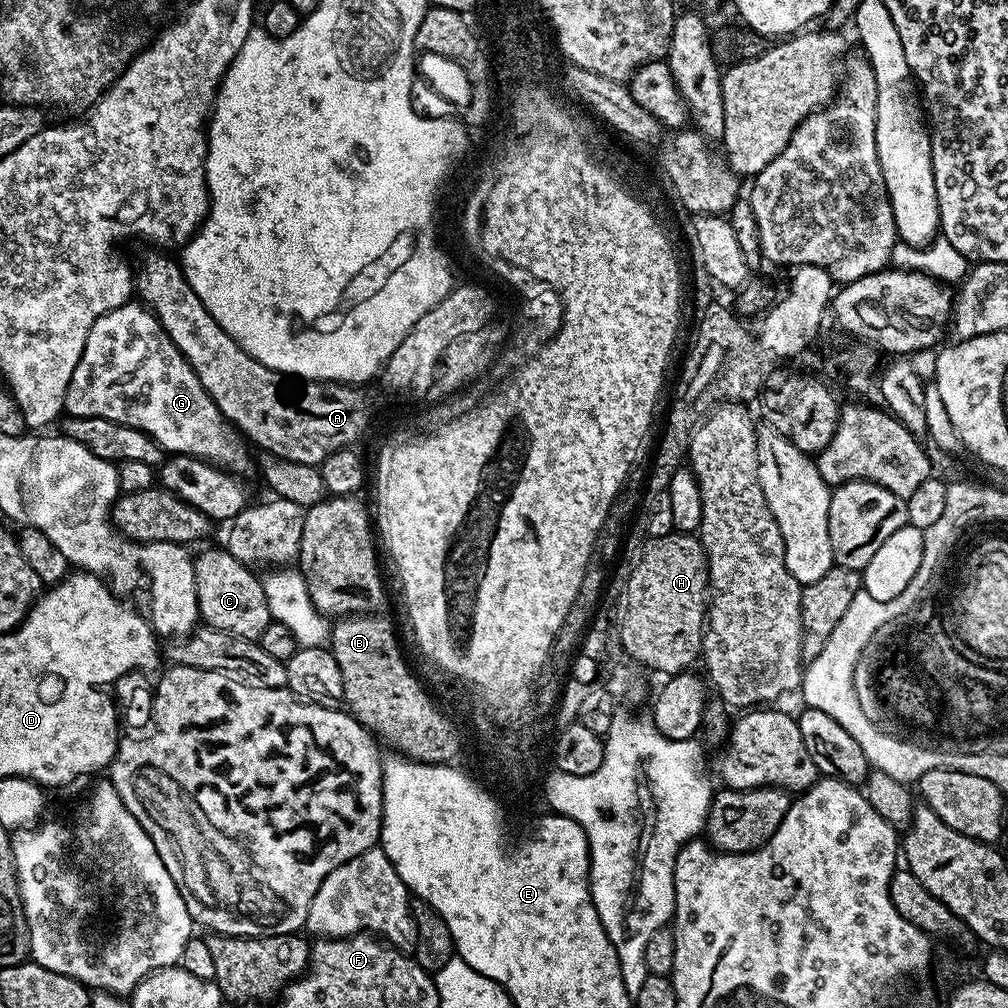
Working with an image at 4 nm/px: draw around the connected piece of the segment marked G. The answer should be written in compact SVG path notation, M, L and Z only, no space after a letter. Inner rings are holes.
M140 302L118 306L99 316L94 326L90 326L82 358L78 366L74 366L74 374L66 390L64 412L68 416L106 418L110 422L134 426L154 438L154 442L158 442L165 453L193 456L223 468L225 472L244 474L254 464L254 456L252 460L248 453L249 445L240 444L241 433L219 412L219 407L203 389L190 362L167 336L155 314Z

